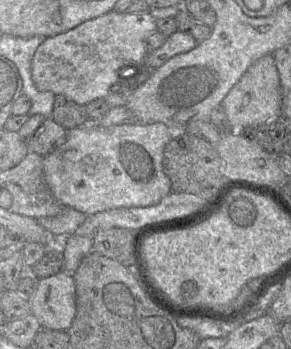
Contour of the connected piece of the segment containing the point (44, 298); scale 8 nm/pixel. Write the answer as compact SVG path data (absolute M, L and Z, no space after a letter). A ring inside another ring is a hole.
M62 270L54 276L38 279L30 304L31 313L43 329L68 331L76 316L74 277Z

